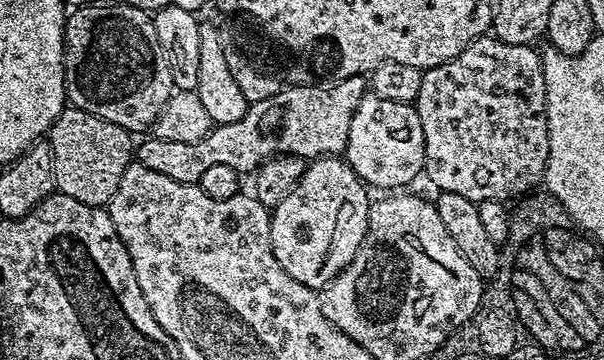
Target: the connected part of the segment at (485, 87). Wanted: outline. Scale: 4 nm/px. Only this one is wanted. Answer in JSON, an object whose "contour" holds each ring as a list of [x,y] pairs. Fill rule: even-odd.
{"contour":[[[483,36],[477,38],[472,44],[468,44],[468,48],[464,48],[464,52],[460,52],[460,56],[456,56],[452,60],[448,60],[444,64],[439,66],[433,66],[431,70],[425,71],[420,80],[420,92],[418,93],[418,100],[416,103],[416,109],[418,115],[420,116],[420,128],[424,128],[424,156],[426,157],[426,164],[424,167],[425,177],[430,177],[430,182],[435,186],[435,191],[438,192],[456,192],[456,196],[464,196],[468,200],[473,202],[501,202],[503,204],[509,203],[509,198],[514,198],[513,200],[521,199],[523,196],[531,193],[543,181],[543,174],[546,170],[546,161],[549,158],[549,136],[548,136],[548,124],[546,123],[546,89],[544,88],[544,74],[542,72],[542,59],[540,57],[539,51],[533,45],[521,46],[520,44],[508,44],[502,43],[496,37],[493,36]]]}

